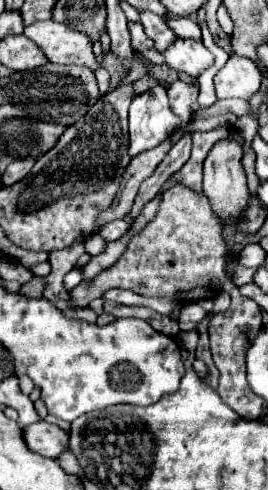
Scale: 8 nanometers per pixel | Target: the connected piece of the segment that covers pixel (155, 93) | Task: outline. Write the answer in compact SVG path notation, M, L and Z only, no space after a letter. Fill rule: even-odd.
M152 88L130 104L130 148L128 156L156 148L168 140L180 126L164 88Z

